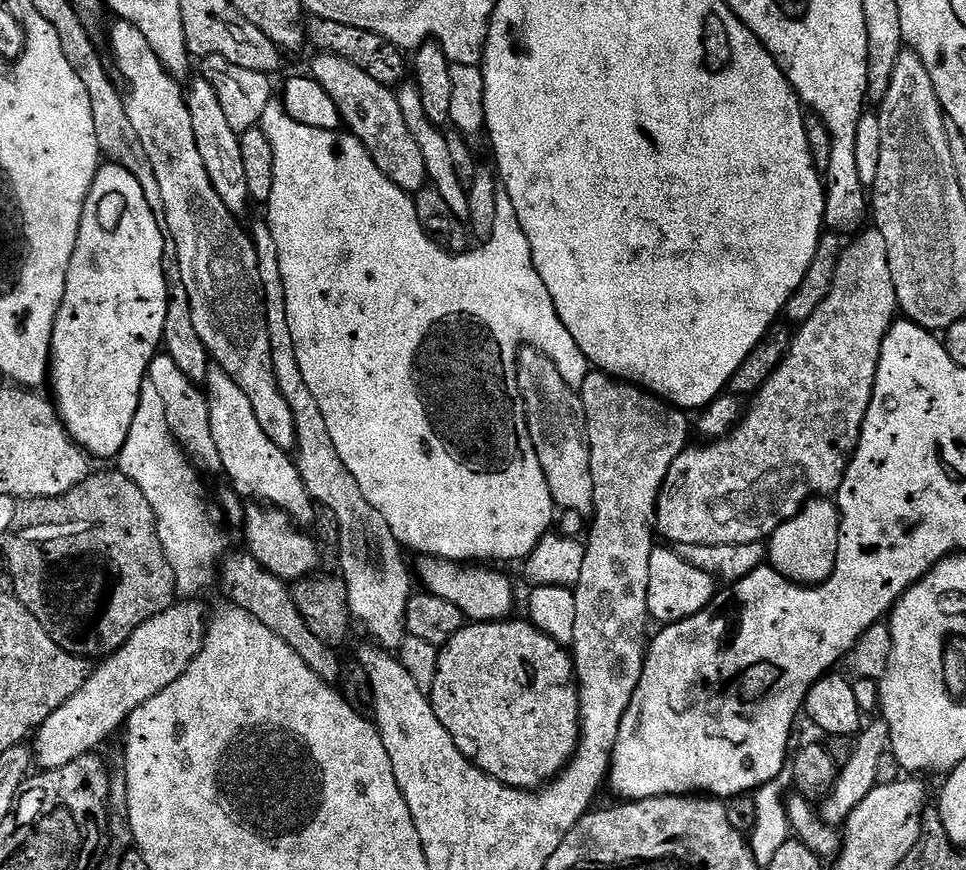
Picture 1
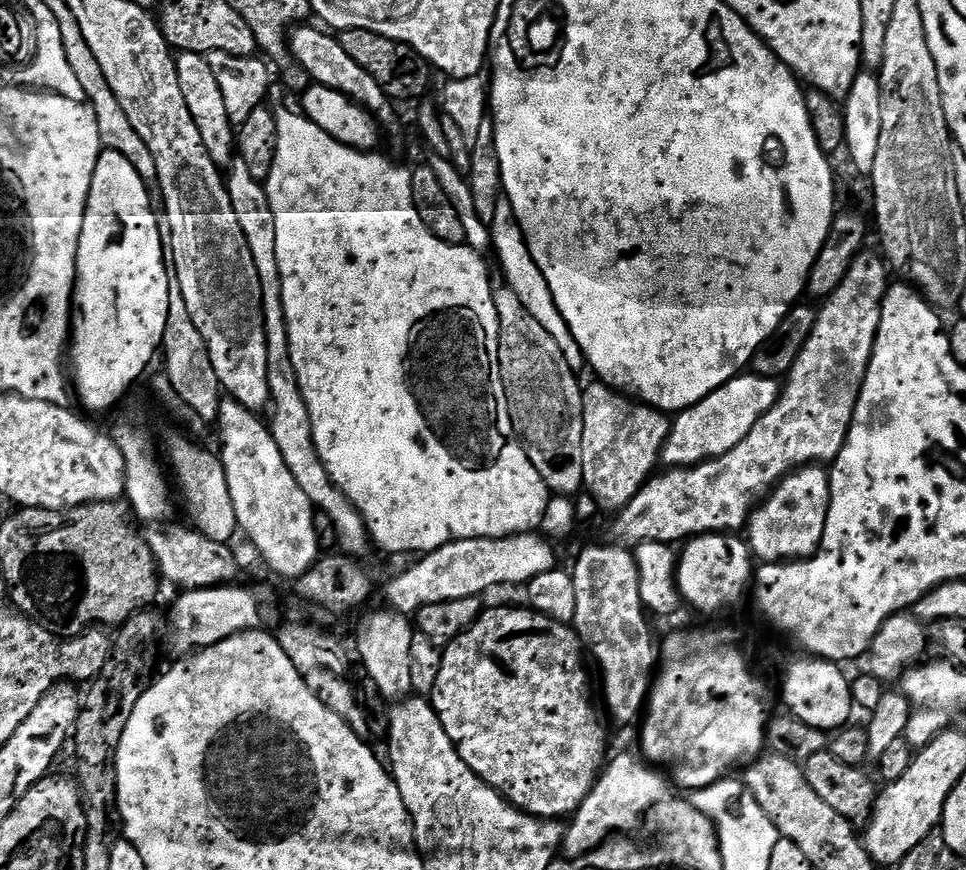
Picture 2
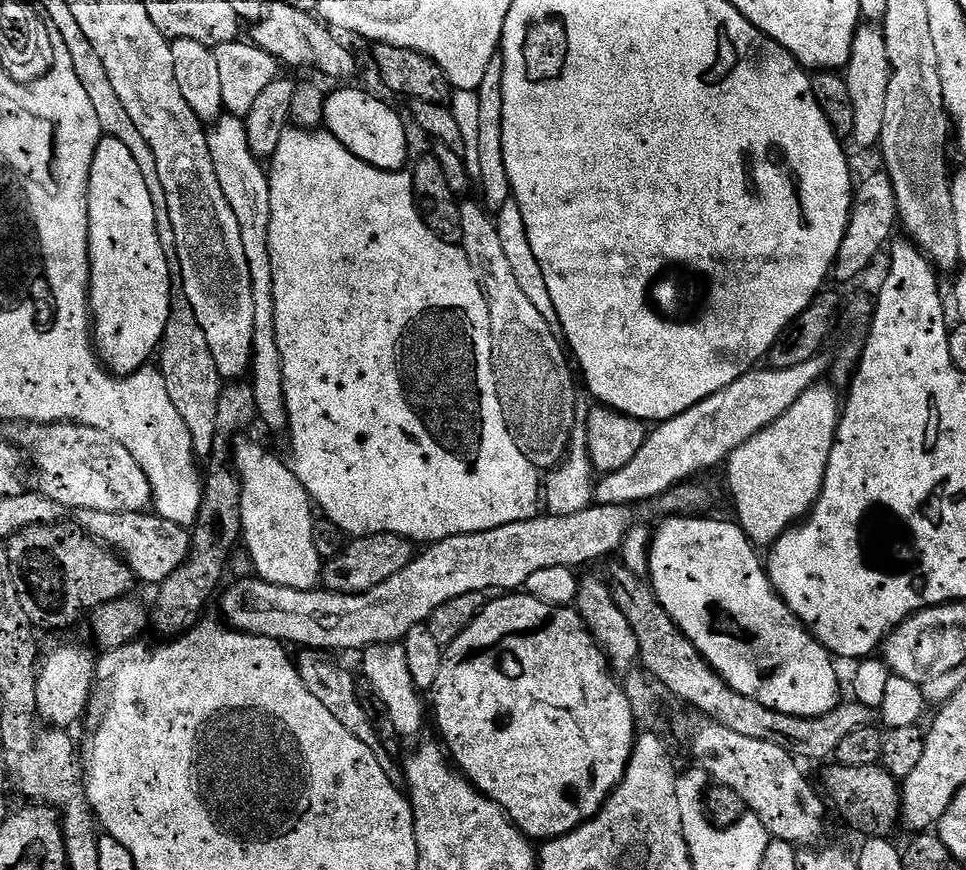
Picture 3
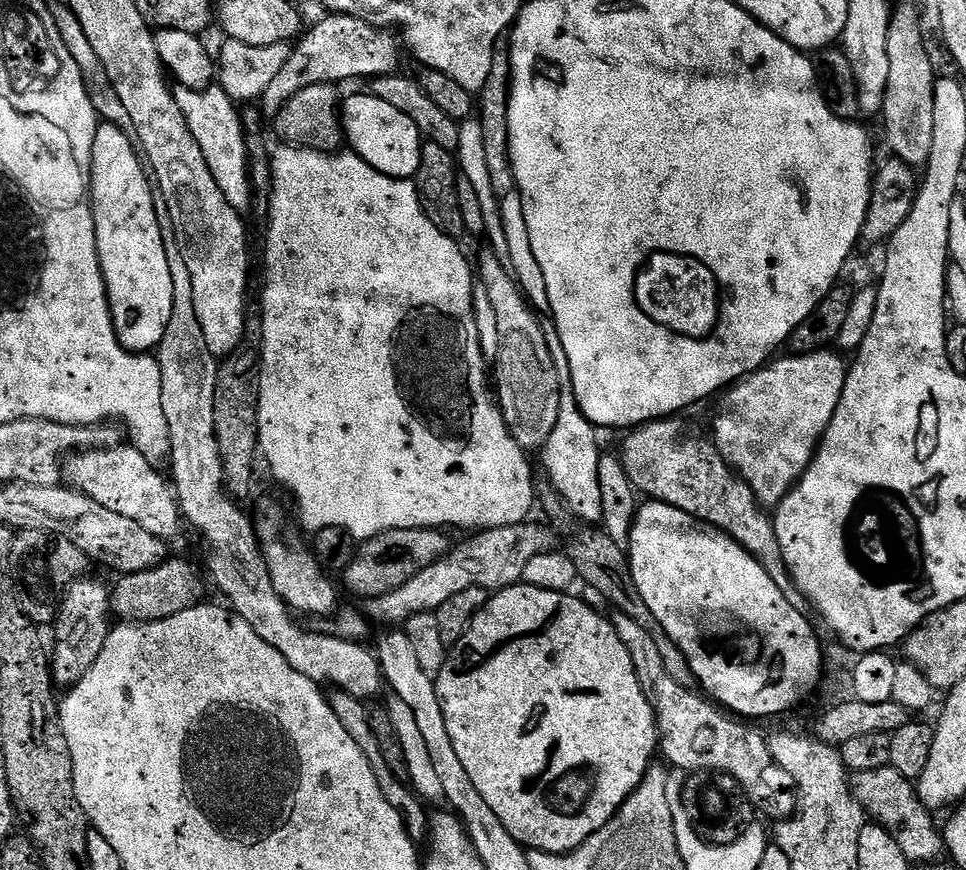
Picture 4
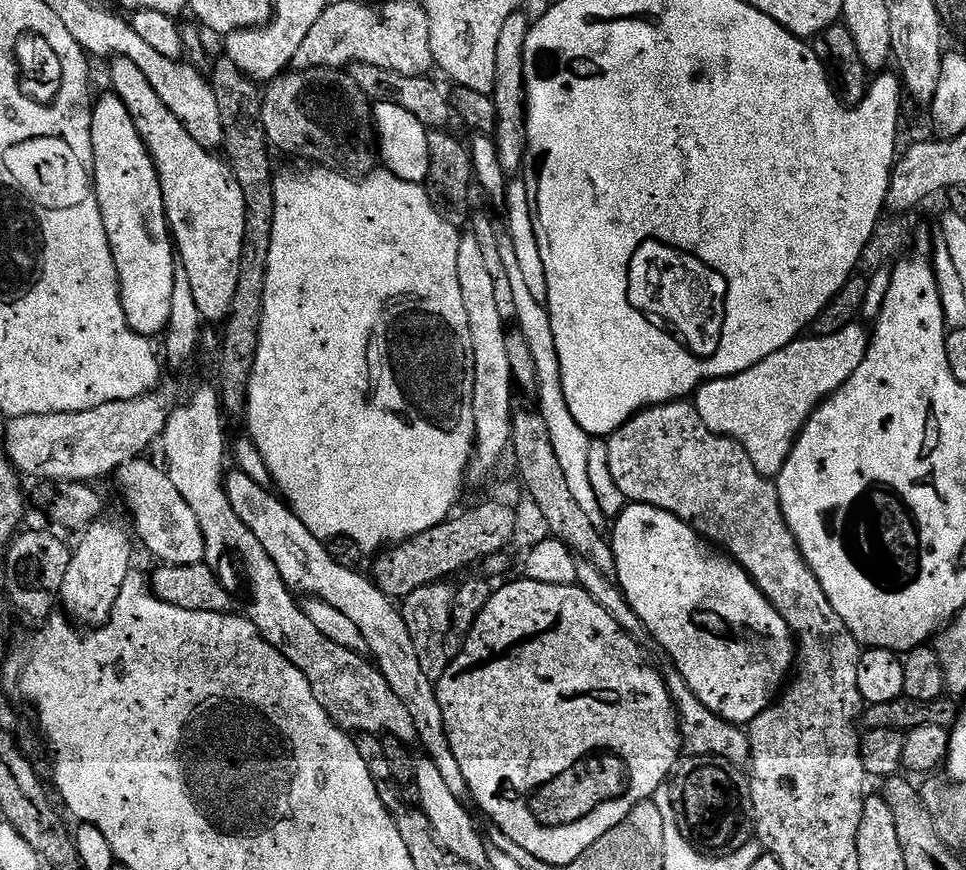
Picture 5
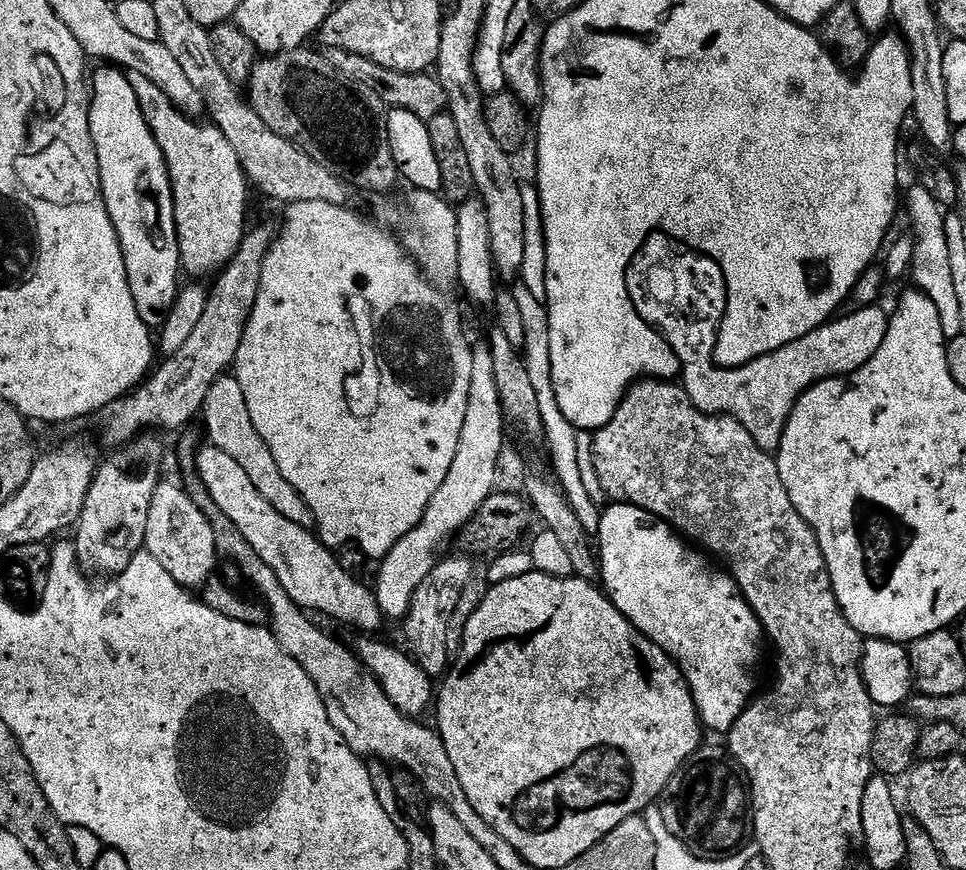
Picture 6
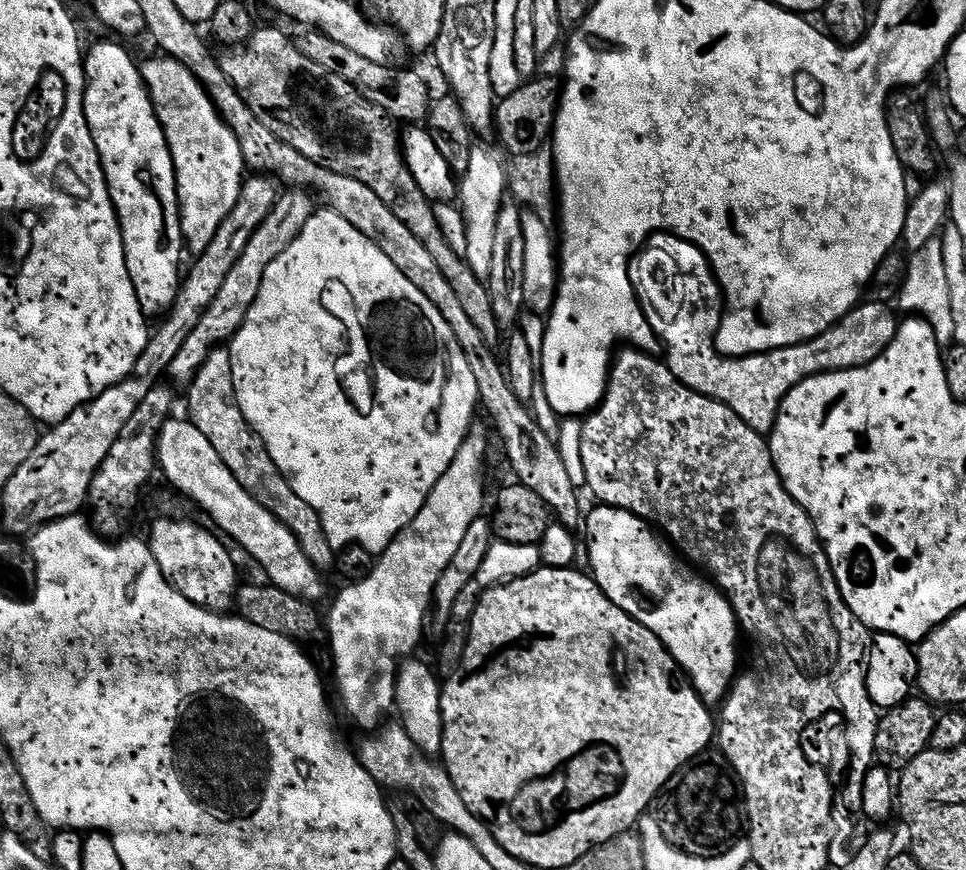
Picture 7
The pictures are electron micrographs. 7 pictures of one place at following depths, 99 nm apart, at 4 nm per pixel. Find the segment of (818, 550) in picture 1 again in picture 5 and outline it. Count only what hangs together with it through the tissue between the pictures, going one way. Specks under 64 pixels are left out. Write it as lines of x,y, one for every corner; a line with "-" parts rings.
853,322
838,330
838,334
805,335
790,341
782,350
770,354
770,358
750,366
750,370
742,370
742,374
707,380
694,393
694,407
698,418
702,418
702,422
706,422
706,426
714,434
728,436
738,442
742,450
750,454
750,462
754,462
762,475
769,478
779,476
786,458
790,458
790,450
800,437
800,431
812,417
812,411
835,394
855,374
858,366
862,366
862,358
866,358
870,339
869,329
866,330
863,326
865,327
863,323

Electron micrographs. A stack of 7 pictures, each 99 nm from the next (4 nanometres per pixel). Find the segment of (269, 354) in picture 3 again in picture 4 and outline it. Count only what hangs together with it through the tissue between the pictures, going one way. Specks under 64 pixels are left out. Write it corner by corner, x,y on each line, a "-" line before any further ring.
176,86
172,88
172,97
178,102
178,110
182,110
182,118
186,118
186,126
190,126
190,134
194,134
194,142
198,142
198,150
202,150
202,158
206,158
206,166
210,166
210,174
214,174
214,182
218,182
218,190
226,194
226,202
238,213
251,213
254,197
248,177
248,147
237,101
231,100
219,86

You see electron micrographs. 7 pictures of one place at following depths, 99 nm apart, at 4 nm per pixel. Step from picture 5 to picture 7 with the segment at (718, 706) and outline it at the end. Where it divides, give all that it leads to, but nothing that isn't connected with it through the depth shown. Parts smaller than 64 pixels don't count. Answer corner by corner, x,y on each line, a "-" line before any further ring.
596,506
589,516
587,513
586,528
587,524
588,560
592,563
590,575
596,581
596,585
604,591
606,598
610,598
610,602
614,602
614,606
630,614
632,620
642,622
642,626
650,629
668,647
669,654
675,658
677,665
683,668
684,675
691,680
693,688
704,699
705,704
719,705
738,675
738,667
736,668
738,621
728,597
716,587
715,583
704,584
705,577
689,567
663,539
656,540
657,533
653,525
643,520
641,516
635,516
632,512
621,508

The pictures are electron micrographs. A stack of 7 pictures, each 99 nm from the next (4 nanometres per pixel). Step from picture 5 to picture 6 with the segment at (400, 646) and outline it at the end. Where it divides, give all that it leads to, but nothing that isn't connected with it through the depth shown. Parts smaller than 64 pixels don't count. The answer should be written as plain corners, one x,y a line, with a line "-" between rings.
204,446
195,453
194,456
195,475
199,476
204,483
204,489
210,494
210,498
230,518
230,522
250,542
254,554
278,574
278,582
290,594
292,601
298,607
307,610
309,613
317,614
321,612
324,616
333,616
336,620
341,620
344,624
353,624
360,628
363,633
372,634
377,630
382,613
376,601
375,591
364,584
359,584
357,577
353,573
342,570
342,566
336,560
336,553
333,549
323,544
319,535
315,531
298,526
290,522
290,518
282,518
258,490
254,490
254,485
250,478
222,450
211,446

